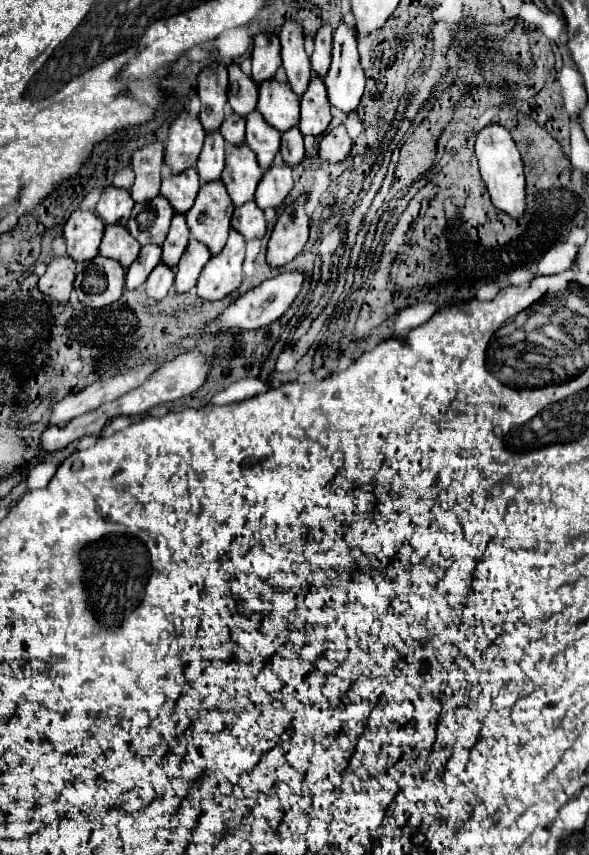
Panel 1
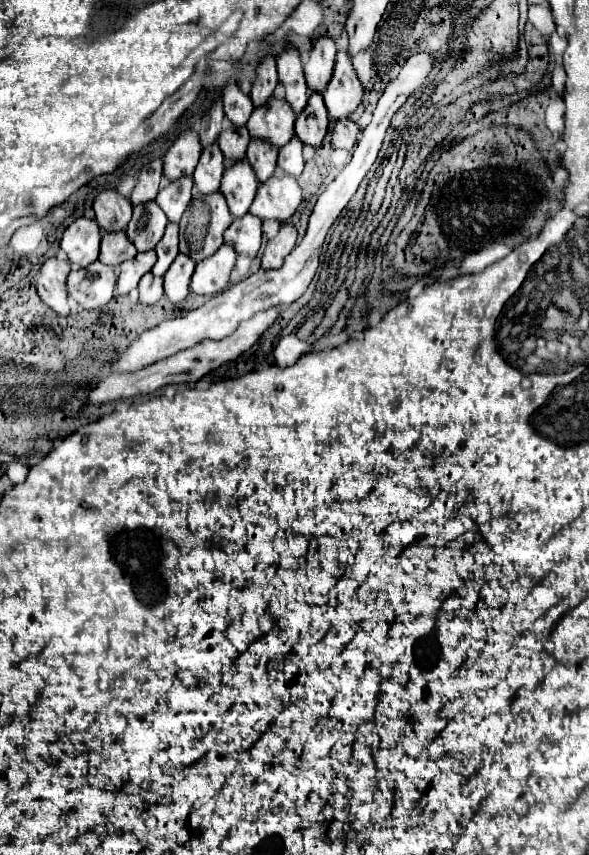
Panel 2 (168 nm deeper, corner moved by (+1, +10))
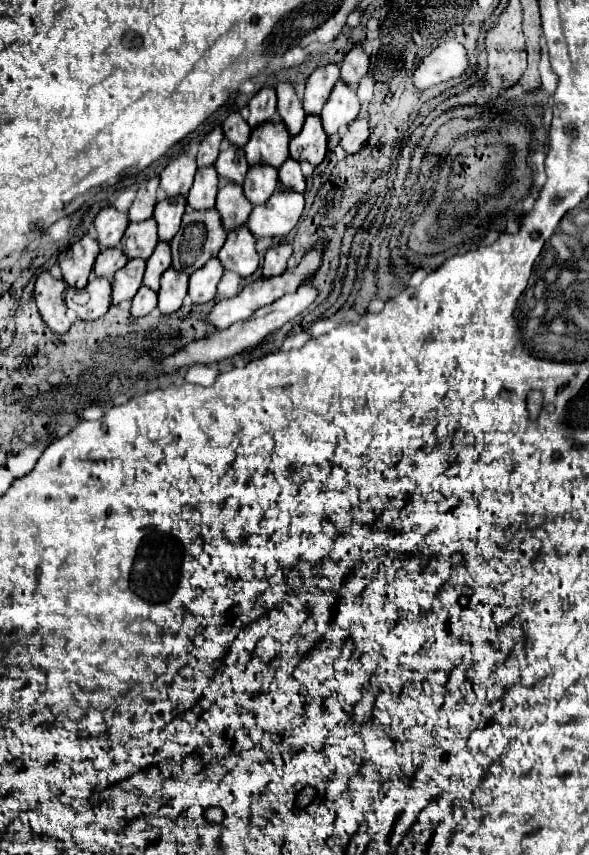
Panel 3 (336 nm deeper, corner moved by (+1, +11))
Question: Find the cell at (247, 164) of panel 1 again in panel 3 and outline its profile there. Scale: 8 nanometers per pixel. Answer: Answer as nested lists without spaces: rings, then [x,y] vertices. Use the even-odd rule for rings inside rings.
[[[225,184],[217,192],[217,204],[215,204],[221,224],[225,232],[231,232],[239,226],[243,226],[253,210],[253,204],[247,204],[247,198],[243,196],[243,188],[235,188],[235,184]]]

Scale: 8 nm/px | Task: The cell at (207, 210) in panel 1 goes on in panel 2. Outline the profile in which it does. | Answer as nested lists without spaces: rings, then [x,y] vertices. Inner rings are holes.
[[[215,191],[211,195],[197,193],[191,199],[191,203],[185,209],[185,213],[181,217],[181,223],[179,223],[179,227],[181,227],[181,233],[179,233],[179,237],[181,237],[179,251],[191,255],[195,261],[201,261],[201,259],[213,255],[221,247],[223,233],[225,233],[227,225],[231,225],[231,221],[233,221],[233,215],[229,213],[227,201],[223,199],[223,193],[221,191]]]

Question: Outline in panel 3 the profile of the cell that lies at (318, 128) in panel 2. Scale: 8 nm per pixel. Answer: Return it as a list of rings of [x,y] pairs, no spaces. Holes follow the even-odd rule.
[[[307,116],[303,130],[299,136],[291,138],[289,154],[297,162],[309,162],[311,166],[319,166],[327,152],[327,134],[321,128],[319,116]]]

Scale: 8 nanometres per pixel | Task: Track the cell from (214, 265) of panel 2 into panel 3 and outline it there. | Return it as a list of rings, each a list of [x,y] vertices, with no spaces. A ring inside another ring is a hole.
[[[211,258],[203,268],[199,268],[189,278],[189,296],[193,304],[205,304],[211,302],[217,294],[217,284],[223,276],[223,266],[217,258]]]

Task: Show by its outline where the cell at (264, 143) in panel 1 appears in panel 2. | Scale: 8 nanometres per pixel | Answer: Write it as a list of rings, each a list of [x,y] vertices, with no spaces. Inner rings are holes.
[[[251,137],[249,147],[247,147],[247,161],[251,161],[251,165],[255,167],[255,173],[261,183],[273,175],[275,165],[277,165],[277,151],[279,149],[271,145],[269,141]]]

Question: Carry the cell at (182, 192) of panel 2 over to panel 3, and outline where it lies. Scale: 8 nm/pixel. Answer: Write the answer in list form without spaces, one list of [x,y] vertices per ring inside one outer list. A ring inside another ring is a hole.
[[[177,196],[175,200],[165,198],[163,202],[159,202],[155,206],[153,218],[157,222],[157,234],[159,234],[161,242],[171,242],[171,238],[177,234],[185,206],[187,206],[185,196]]]

